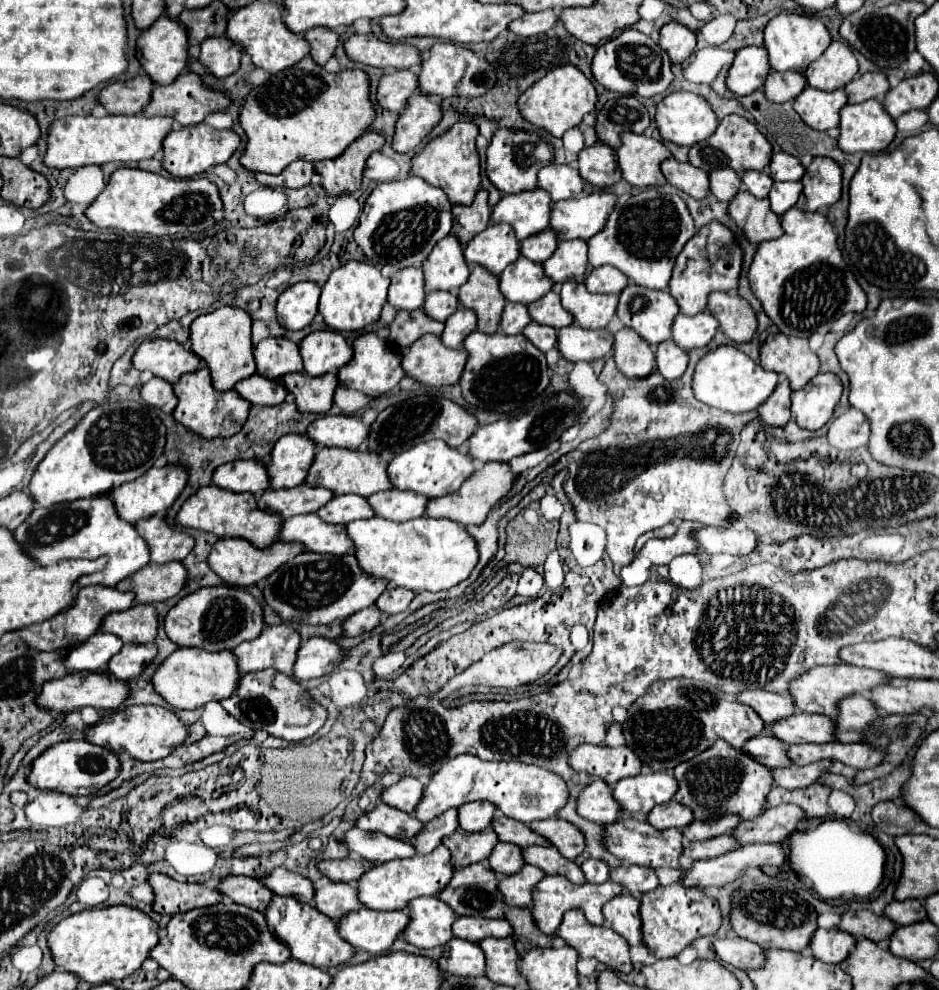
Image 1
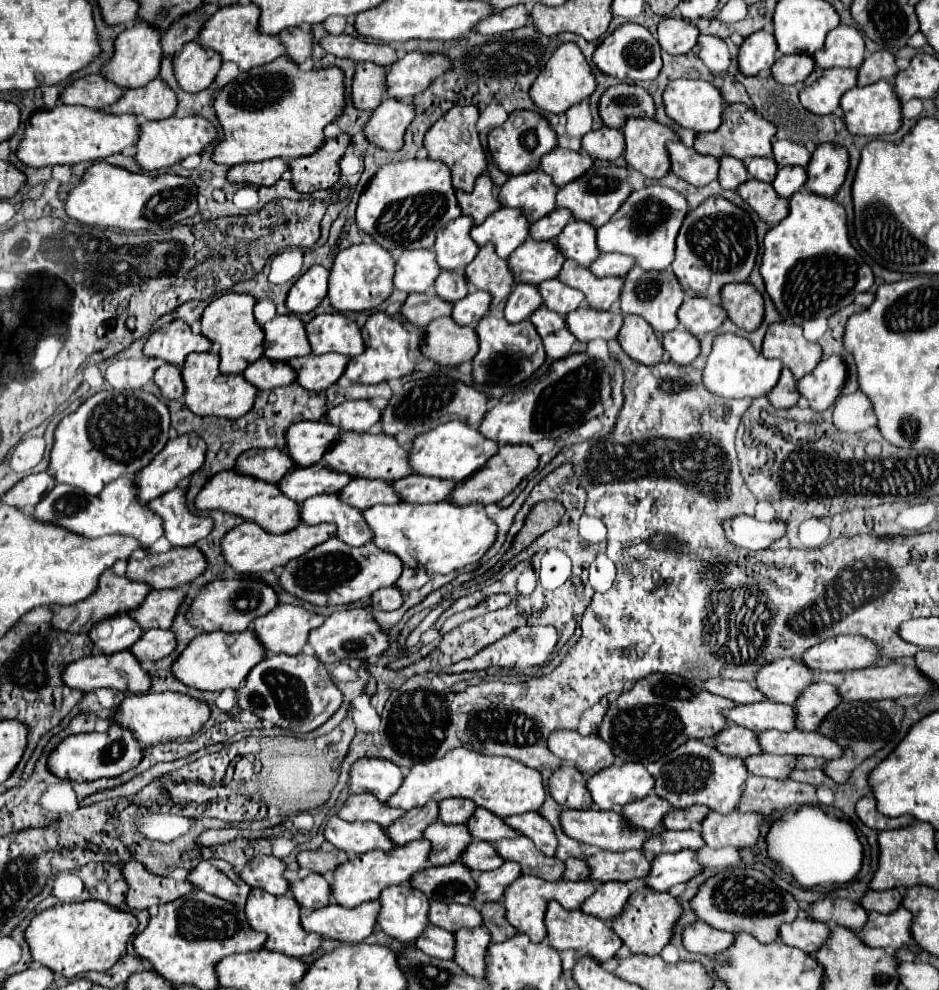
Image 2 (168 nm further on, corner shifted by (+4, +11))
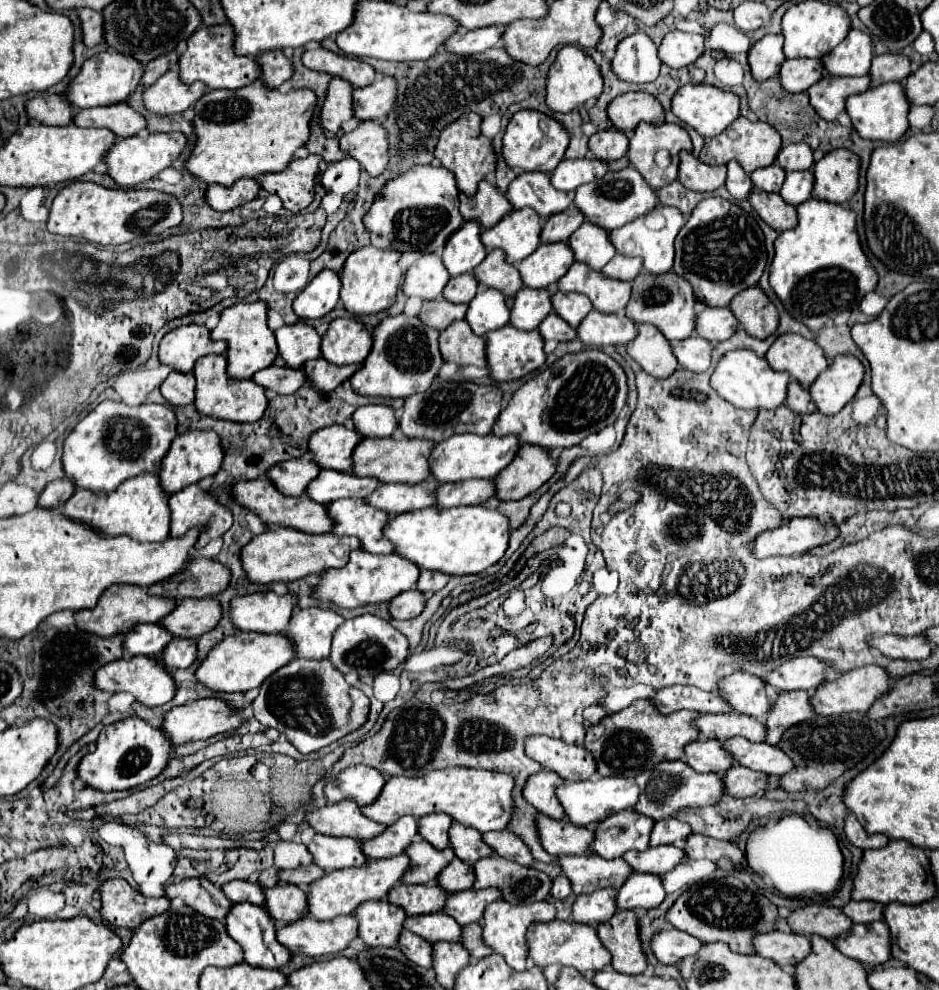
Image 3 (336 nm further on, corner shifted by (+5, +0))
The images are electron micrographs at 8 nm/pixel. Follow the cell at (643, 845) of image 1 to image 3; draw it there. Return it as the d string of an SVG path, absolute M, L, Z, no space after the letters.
M543 814L537 816L537 826L541 832L543 848L553 856L593 856L591 840L595 832L589 828L579 828L567 820L551 820Z

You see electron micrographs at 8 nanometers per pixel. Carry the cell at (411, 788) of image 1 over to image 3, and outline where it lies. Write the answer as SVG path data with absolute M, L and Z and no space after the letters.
M351 766L345 772L341 772L335 780L331 780L325 786L327 800L355 800L359 806L373 804L387 782L379 770L367 766Z

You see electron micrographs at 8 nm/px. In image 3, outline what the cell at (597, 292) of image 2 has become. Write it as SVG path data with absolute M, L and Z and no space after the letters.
M573 262L569 272L559 280L559 290L585 294L595 310L603 314L613 314L627 306L631 296L631 282L605 278L601 272Z

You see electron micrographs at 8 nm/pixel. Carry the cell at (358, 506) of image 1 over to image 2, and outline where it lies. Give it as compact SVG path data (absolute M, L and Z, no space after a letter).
M354 479L340 491L340 499L358 509L368 509L378 503L400 503L400 495L392 489L390 481L380 479Z

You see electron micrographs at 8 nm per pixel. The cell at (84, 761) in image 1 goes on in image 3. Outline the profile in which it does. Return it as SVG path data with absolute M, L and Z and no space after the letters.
M129 716L101 730L95 750L87 752L77 766L77 780L103 792L135 788L155 778L167 766L167 752L171 748L173 744L157 726L151 726L137 716Z

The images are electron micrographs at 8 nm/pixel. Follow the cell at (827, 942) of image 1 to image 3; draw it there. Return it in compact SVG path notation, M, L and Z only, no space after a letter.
M767 932L767 934L757 934L753 938L755 952L759 956L775 960L781 968L793 970L799 960L807 958L811 952L811 938L809 936L799 936L795 932L785 934L785 932Z

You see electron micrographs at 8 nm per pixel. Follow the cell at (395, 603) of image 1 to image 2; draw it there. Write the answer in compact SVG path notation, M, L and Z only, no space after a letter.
M404 567L404 573L402 573L402 577L398 579L396 587L398 587L398 589L404 589L404 593L410 593L410 591L414 591L414 589L424 587L428 581L430 581L428 571L424 571L424 569L408 569L408 567Z

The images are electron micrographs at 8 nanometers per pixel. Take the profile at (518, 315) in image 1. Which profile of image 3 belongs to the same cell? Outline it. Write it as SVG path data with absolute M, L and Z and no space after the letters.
M521 288L511 308L511 326L517 330L535 330L551 312L549 290Z

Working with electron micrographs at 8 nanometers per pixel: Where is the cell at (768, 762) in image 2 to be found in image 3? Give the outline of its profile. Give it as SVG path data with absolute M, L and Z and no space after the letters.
M731 766L725 772L725 786L727 786L727 794L737 796L737 798L745 798L745 796L755 796L755 794L765 794L765 788L769 784L769 776L755 772L751 768L743 768L743 766Z

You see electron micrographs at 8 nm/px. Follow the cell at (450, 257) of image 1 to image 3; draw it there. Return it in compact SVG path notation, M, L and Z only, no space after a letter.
M477 220L463 222L463 226L447 240L443 250L443 266L451 276L461 276L479 266L485 258L485 248L479 240L481 224Z

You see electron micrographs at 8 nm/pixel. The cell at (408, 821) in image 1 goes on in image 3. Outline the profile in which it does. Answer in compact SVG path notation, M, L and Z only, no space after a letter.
M351 800L313 810L307 814L307 822L315 828L315 832L323 832L327 836L351 836L357 840L375 838L387 828L385 824L377 824L363 816L361 808Z

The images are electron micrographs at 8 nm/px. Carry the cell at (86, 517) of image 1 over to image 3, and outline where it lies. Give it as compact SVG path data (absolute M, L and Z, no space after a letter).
M139 474L125 480L111 494L93 494L87 490L75 490L75 494L65 502L63 514L75 522L91 526L99 536L131 536L139 542L163 542L169 536L169 496L159 488L157 474Z

